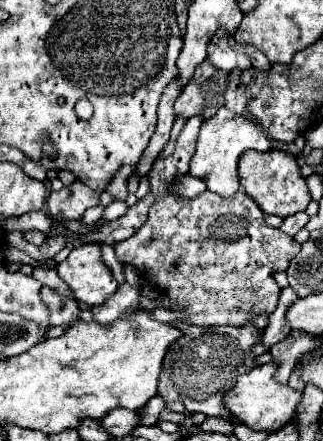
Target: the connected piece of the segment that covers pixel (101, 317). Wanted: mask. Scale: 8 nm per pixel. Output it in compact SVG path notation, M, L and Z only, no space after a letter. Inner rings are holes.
M125 283L119 285L117 291L103 305L91 307L91 313L93 313L93 321L97 321L103 327L111 327L113 321L121 319L125 313L137 307L139 307L139 289Z

